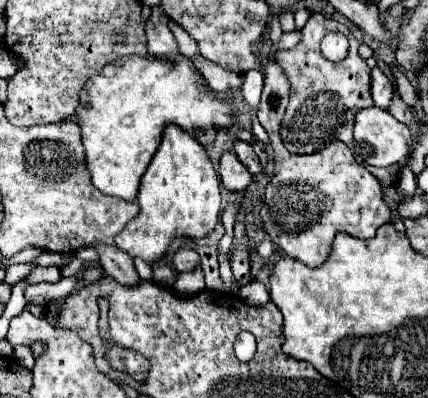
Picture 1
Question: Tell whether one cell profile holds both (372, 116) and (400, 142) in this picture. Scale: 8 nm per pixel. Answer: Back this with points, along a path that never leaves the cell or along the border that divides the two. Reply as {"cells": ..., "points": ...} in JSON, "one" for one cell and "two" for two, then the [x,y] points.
{"cells":"one","points":[[384,128]]}

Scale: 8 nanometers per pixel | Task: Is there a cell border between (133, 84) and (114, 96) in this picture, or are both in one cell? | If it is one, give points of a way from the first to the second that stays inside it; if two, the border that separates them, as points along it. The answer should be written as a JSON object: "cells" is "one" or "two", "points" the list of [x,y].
{"cells":"one","points":[[126,94]]}

